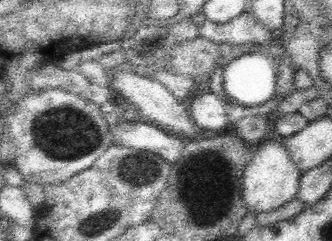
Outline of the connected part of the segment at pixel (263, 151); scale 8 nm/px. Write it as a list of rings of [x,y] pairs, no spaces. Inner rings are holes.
[[[276,137],[254,147],[252,160],[246,165],[242,179],[244,202],[251,212],[270,212],[296,197],[303,172],[292,162],[284,139]]]

